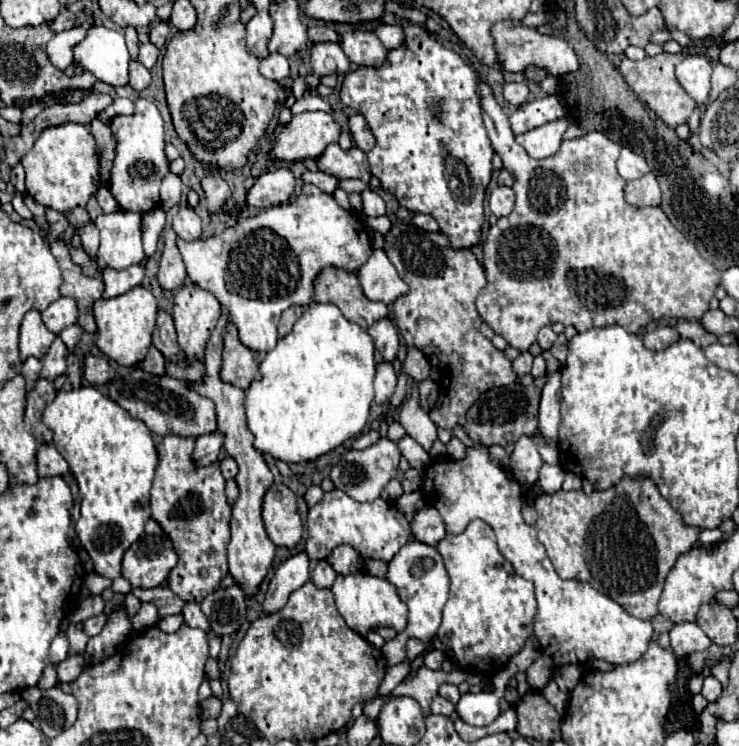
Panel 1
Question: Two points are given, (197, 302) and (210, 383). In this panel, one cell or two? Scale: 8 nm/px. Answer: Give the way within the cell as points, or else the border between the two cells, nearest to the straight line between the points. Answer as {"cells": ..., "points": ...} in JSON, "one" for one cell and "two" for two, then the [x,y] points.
{"cells":"two","points":[[190,383],[192,381],[199,381],[203,377],[205,348],[212,331],[218,325],[223,310]]}

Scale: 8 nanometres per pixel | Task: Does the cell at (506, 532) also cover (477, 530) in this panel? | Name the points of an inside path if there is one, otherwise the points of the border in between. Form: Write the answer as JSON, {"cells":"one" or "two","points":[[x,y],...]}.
{"cells":"two","points":[[448,533],[461,534],[473,520],[483,520],[483,522],[486,522],[493,528],[496,543],[501,554],[513,565],[515,571]]}

